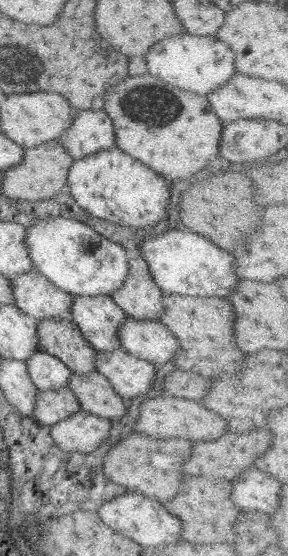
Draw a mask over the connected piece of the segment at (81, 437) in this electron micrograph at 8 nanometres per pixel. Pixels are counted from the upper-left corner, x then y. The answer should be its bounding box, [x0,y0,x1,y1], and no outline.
[50,410,112,455]

